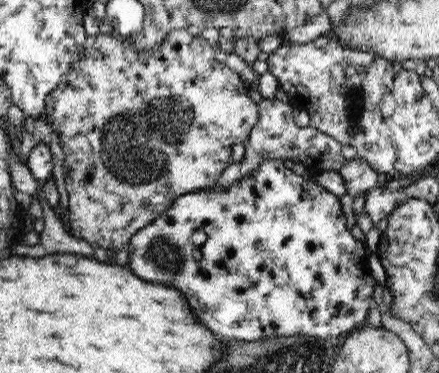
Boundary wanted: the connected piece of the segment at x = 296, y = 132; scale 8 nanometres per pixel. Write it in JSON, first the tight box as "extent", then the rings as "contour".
{"extent":[212,97,346,191],"contour":[[[276,97],[270,99],[261,98],[257,104],[258,121],[250,130],[248,139],[243,141],[244,158],[239,162],[233,161],[228,165],[212,189],[224,191],[232,184],[240,181],[245,175],[252,173],[262,161],[268,161],[268,159],[290,159],[294,162],[301,161],[306,167],[318,165],[324,167],[325,171],[340,171],[346,159],[342,155],[343,145],[337,139],[310,125],[299,127],[294,122],[291,105],[277,100]]]}

